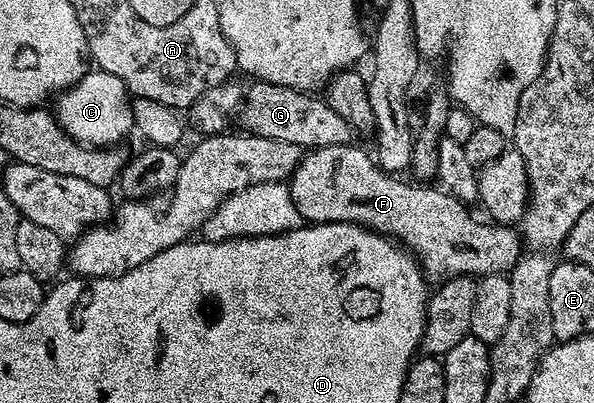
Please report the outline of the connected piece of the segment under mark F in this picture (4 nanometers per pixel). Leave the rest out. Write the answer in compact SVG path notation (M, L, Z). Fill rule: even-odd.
M358 144L322 146L301 155L299 166L287 181L301 221L358 224L378 232L407 248L436 282L454 276L479 278L511 273L522 255L522 236L515 227L495 222L479 224L472 217L473 209L463 200L436 186L407 184L399 175L384 171Z

